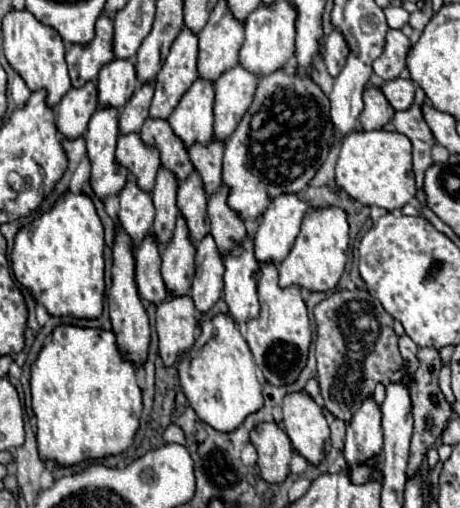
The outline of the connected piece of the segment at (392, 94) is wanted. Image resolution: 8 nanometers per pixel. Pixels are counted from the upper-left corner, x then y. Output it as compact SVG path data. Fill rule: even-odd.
M395 78L395 80L383 84L383 94L397 112L399 110L409 110L411 104L413 104L413 96L415 96L413 82L403 80L403 78Z

